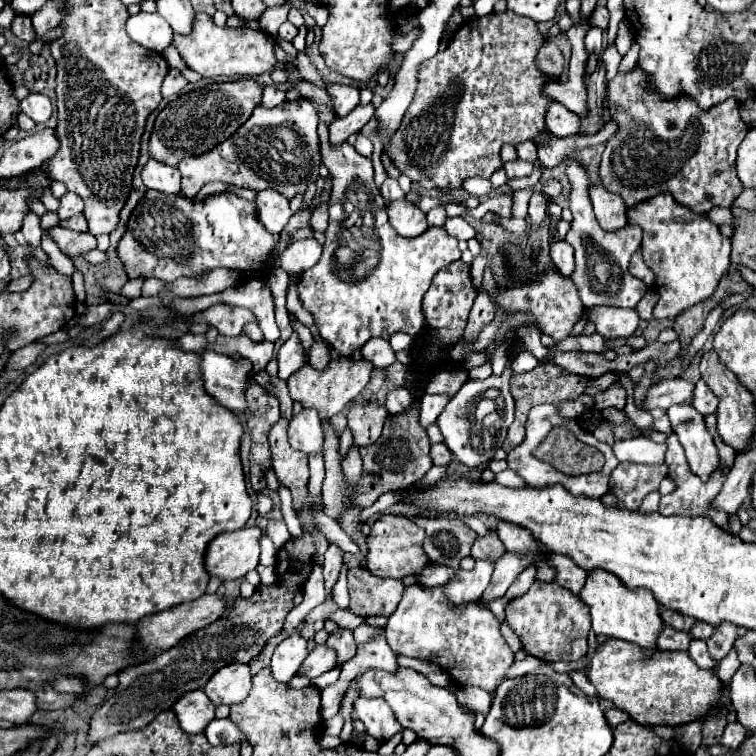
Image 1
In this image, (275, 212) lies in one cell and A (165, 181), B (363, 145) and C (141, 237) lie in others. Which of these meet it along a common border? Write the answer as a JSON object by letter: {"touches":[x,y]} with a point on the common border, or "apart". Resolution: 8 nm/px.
{"A":"apart","B":"apart","C":{"touches":[262,221]}}

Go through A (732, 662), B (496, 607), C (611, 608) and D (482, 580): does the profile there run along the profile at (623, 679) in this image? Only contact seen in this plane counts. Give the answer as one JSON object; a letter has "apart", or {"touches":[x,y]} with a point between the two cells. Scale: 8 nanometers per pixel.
{"A":{"touches":[720,679]},"B":"apart","C":{"touches":[634,644]},"D":"apart"}

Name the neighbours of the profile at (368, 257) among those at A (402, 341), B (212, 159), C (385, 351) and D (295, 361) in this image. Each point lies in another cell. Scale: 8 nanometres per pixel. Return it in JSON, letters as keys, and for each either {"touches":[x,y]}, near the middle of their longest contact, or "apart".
{"A":{"touches":[402,332]},"B":{"touches":[319,141]},"C":{"touches":[373,338]},"D":"apart"}

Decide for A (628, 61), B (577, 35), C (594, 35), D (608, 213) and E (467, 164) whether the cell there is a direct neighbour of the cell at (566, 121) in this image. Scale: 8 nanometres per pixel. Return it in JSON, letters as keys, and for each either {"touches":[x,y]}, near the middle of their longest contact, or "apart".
{"A":"apart","B":{"touches":[566,106]},"C":"apart","D":"apart","E":{"touches":[545,115]}}

